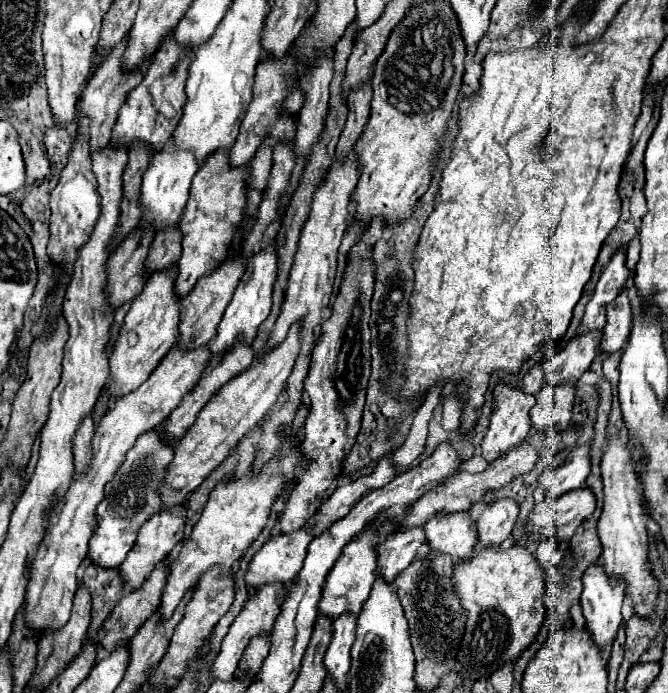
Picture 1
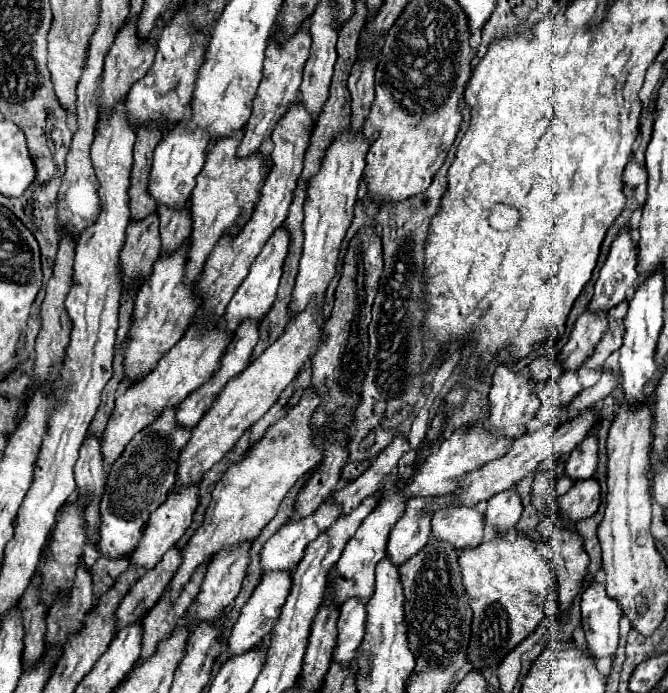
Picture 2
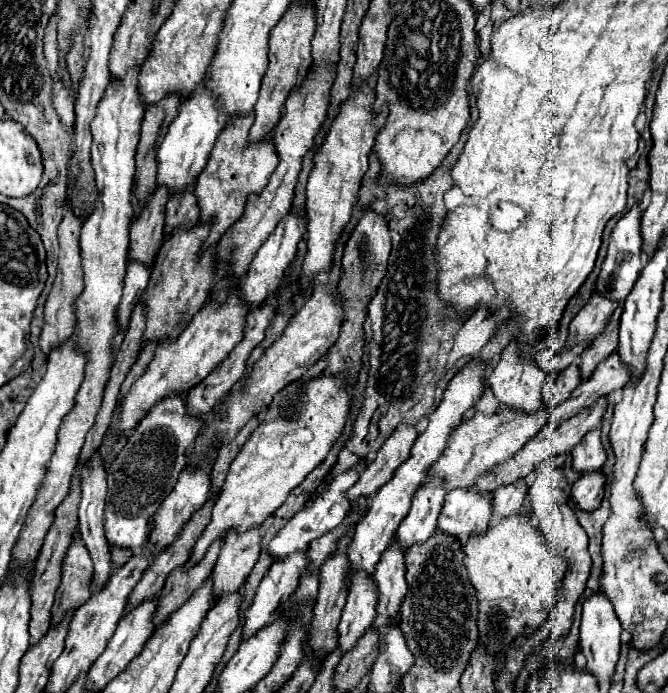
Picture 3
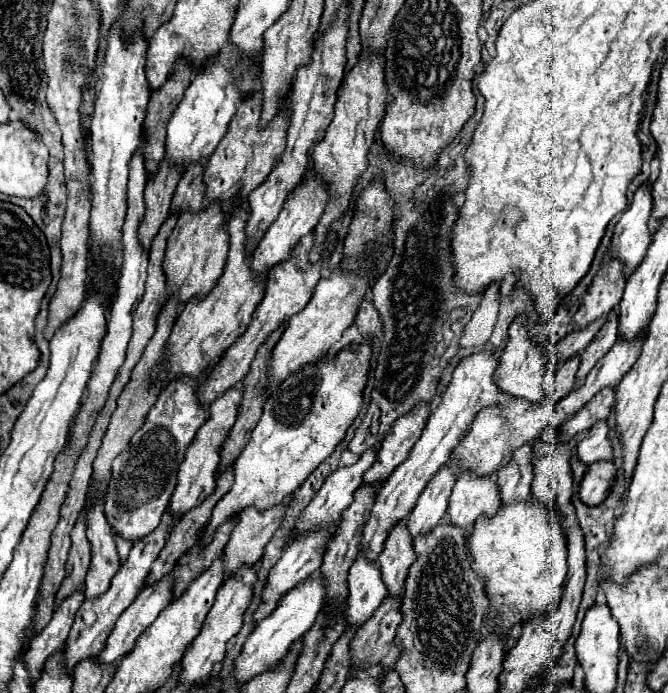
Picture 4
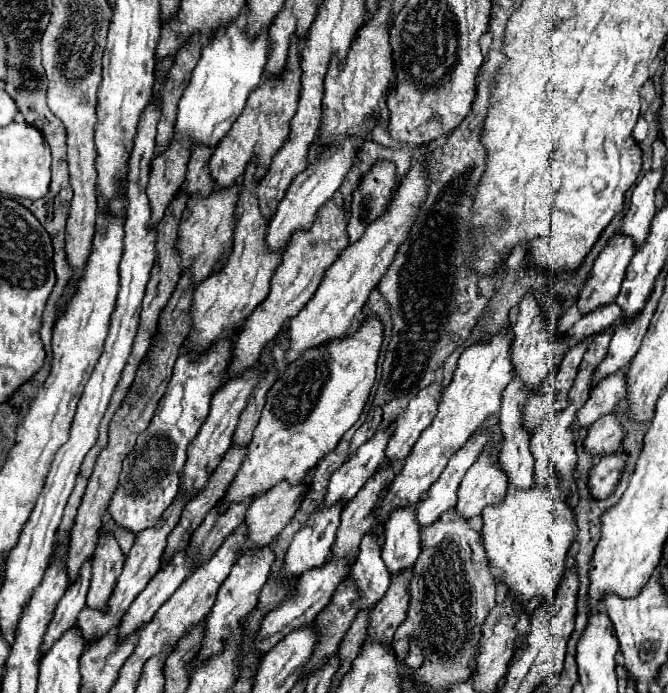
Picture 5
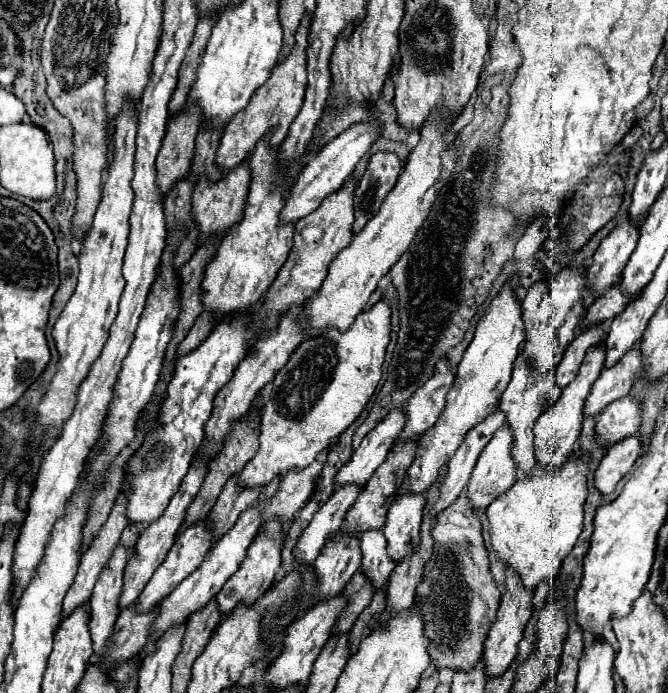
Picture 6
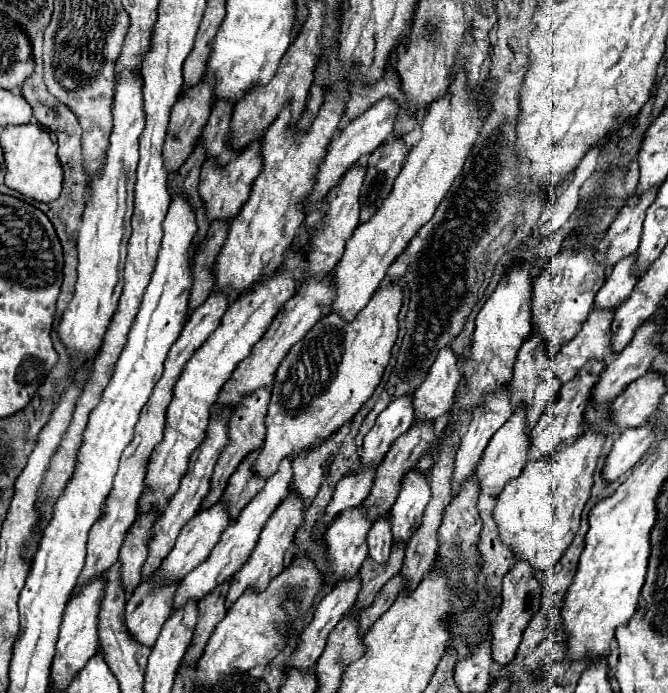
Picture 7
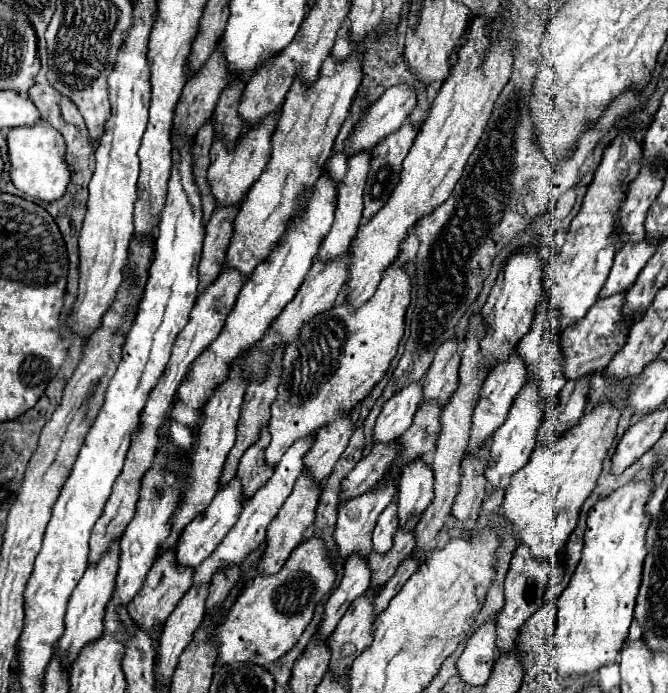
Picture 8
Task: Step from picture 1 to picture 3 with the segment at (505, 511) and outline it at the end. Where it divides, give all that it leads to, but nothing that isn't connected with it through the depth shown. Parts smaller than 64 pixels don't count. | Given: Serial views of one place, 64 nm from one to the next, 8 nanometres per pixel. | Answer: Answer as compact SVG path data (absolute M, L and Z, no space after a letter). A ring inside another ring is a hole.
M518 478L512 484L500 486L494 492L494 500L496 500L496 508L494 508L494 518L504 518L512 512L518 512L524 504L524 498L528 494L528 482L526 478Z

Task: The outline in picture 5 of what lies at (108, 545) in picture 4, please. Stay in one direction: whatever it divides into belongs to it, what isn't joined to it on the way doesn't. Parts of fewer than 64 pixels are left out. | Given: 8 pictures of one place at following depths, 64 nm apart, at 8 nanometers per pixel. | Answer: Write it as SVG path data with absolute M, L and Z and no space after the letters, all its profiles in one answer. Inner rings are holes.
M114 536L108 540L98 540L96 564L92 572L92 584L88 592L88 606L98 612L108 612L108 600L116 588L116 580L124 566L124 554Z

